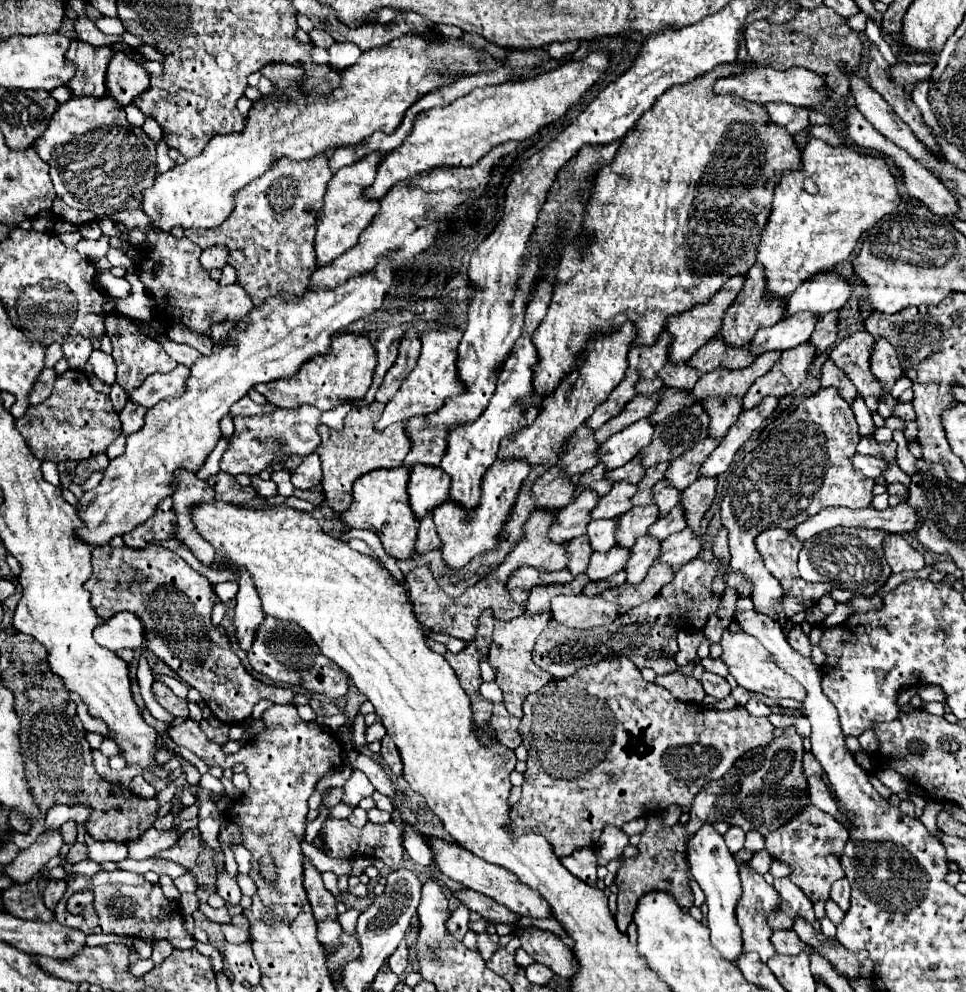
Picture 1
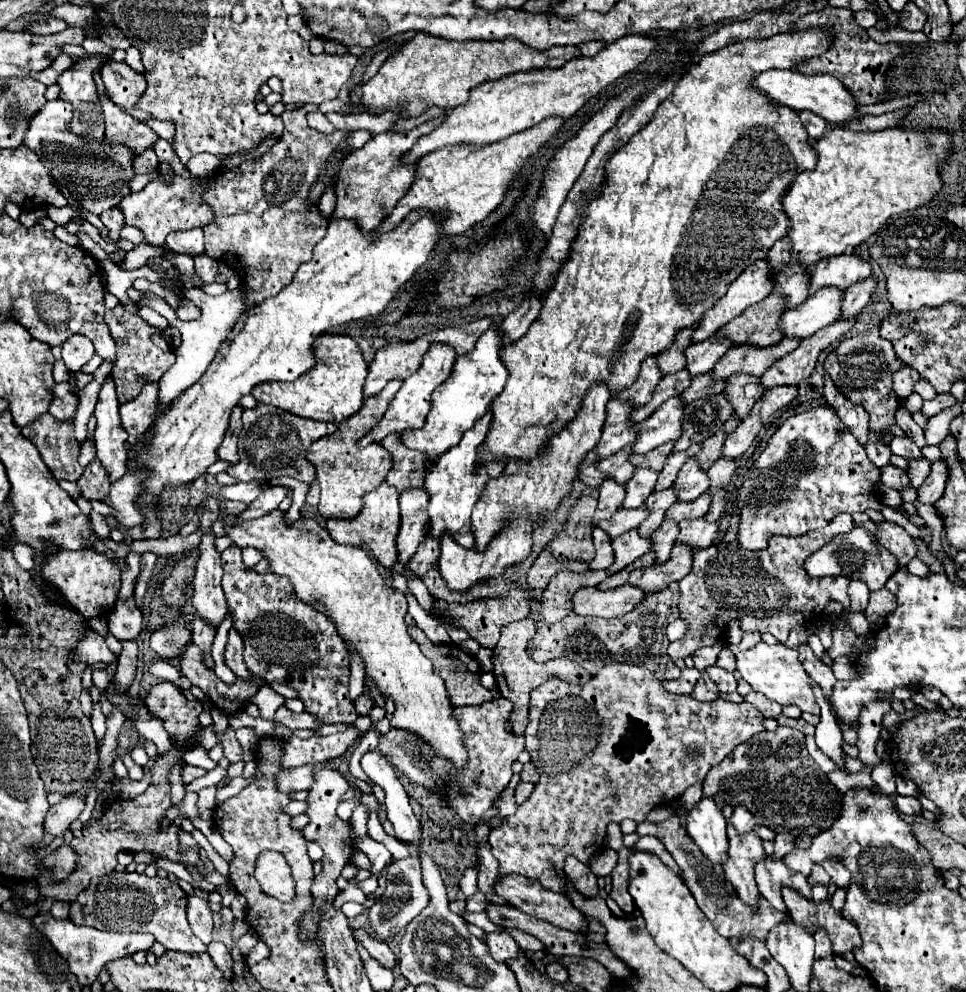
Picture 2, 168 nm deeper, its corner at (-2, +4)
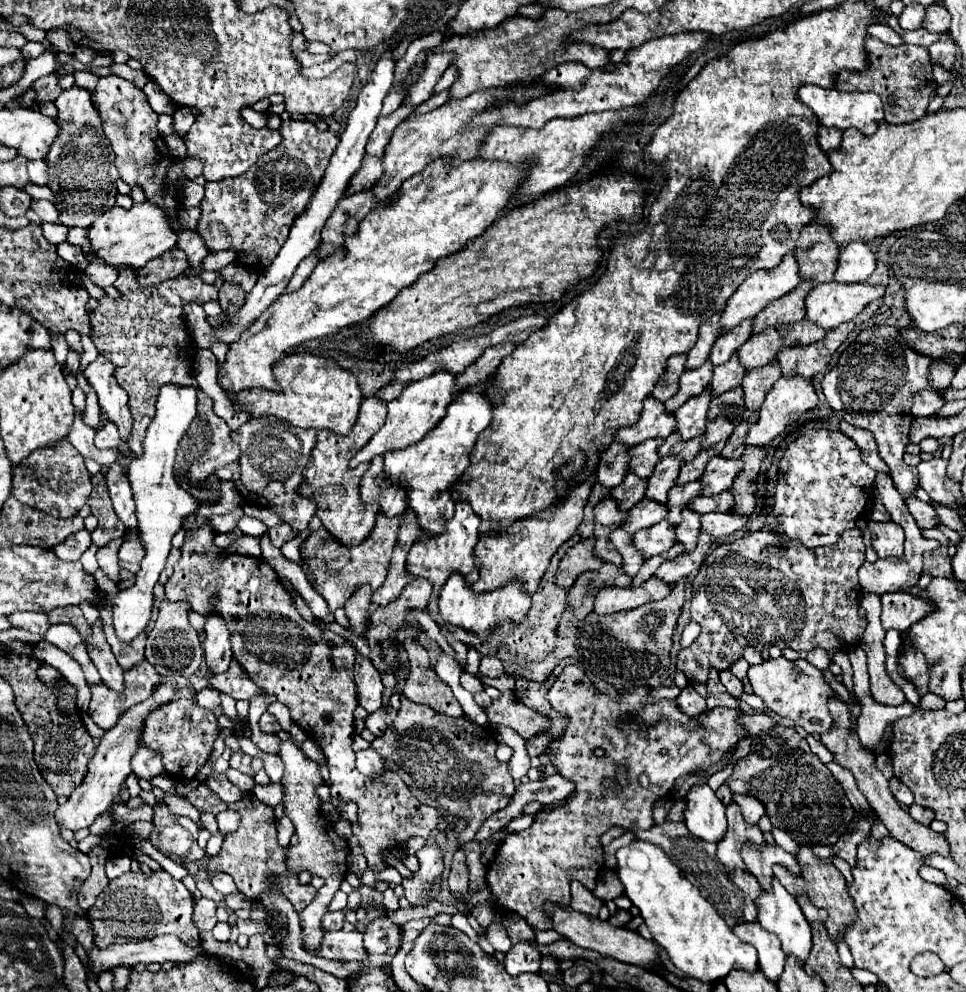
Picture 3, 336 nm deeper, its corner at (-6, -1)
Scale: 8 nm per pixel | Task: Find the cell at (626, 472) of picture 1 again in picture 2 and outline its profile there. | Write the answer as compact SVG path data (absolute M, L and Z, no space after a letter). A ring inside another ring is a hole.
M664 444L660 448L654 448L652 452L646 452L646 454L632 454L630 460L636 468L642 466L642 468L652 468L654 472L660 472L660 468L664 466L664 460L670 454L670 450L672 450L672 444L670 446Z

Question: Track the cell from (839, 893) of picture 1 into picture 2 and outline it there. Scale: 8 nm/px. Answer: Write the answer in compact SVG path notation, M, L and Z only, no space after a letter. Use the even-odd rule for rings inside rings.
M828 858L821 864L830 875L831 881L834 882L838 888L848 888L851 874L842 864L840 864L837 858Z

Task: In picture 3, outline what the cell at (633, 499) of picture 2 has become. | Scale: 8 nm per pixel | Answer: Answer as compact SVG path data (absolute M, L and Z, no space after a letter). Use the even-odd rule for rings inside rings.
M676 455L664 457L658 465L654 475L648 479L648 491L646 495L658 503L664 503L668 497L668 489L672 489L676 485L676 477L680 473L682 467L682 459Z

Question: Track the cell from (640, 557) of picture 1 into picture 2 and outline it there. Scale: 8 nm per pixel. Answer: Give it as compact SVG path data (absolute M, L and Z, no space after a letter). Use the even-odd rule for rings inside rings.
M664 520L664 524L652 534L650 552L654 554L654 564L664 564L664 560L668 560L676 536L678 536L678 524L672 520Z

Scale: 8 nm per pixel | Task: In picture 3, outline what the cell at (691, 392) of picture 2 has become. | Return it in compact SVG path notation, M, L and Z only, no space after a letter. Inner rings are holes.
M734 353L728 363L724 363L724 365L720 365L720 367L714 369L714 381L708 385L708 389L712 393L722 395L724 391L730 391L730 389L738 387L742 383L742 379L744 379L744 373L746 371L742 369L740 359Z

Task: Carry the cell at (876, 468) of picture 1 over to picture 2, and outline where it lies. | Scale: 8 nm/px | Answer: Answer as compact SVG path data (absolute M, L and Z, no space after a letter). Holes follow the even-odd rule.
M886 464L886 466L880 470L880 480L882 480L882 484L886 484L886 486L890 486L890 488L896 488L896 490L904 488L904 486L910 482L908 476L906 476L906 472L904 472L902 468L894 466L894 464Z

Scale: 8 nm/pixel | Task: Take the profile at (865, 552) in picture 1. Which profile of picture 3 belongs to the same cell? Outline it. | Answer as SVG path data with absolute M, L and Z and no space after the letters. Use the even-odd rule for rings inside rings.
M920 529L914 531L914 543L908 545L908 561L902 559L878 559L876 563L864 563L858 571L864 591L884 595L888 591L910 589L922 575L922 553L934 551L941 544L935 539L924 539Z

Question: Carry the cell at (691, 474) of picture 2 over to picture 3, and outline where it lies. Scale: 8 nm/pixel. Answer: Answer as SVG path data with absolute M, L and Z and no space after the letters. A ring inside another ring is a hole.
M714 457L704 475L700 477L704 491L702 495L718 495L726 489L732 487L732 481L736 479L736 473L740 473L740 469L744 467L742 459L726 459L726 457Z

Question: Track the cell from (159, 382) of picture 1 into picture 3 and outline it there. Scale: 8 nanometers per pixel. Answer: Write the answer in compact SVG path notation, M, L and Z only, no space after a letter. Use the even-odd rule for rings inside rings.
M106 423L94 437L94 445L98 449L114 449L120 445L120 435L118 435L118 427L114 423Z

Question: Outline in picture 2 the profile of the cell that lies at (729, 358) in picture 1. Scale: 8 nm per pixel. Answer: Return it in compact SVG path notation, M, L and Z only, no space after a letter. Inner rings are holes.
M770 294L756 306L746 308L740 316L730 320L720 328L714 338L726 338L734 346L752 344L756 348L766 348L780 342L782 332L778 330L778 320L784 310L784 298L780 294Z

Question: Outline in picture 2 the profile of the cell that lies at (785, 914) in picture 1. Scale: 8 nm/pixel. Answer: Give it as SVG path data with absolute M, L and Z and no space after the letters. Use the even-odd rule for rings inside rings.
M760 862L756 866L756 884L760 894L778 910L778 912L786 912L786 904L782 900L782 888L788 886L796 892L800 892L802 896L806 896L808 900L812 900L812 888L806 882L806 876L788 870L782 862Z

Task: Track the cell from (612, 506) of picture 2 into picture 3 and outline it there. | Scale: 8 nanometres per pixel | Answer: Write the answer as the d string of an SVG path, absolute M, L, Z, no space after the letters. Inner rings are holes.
M628 473L624 483L612 489L612 497L616 499L618 507L622 511L632 509L632 505L636 505L646 493L646 479L636 477L636 473Z

